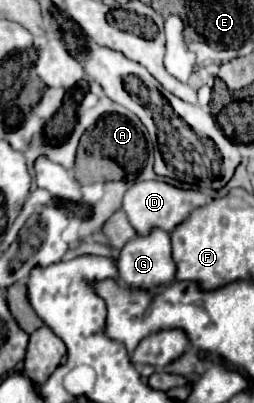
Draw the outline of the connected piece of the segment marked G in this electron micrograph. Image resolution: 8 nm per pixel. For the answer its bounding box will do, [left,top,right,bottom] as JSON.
[118,228,176,288]

